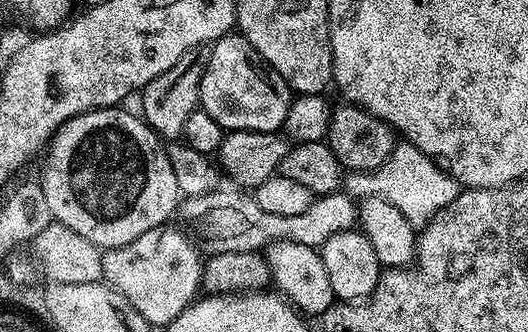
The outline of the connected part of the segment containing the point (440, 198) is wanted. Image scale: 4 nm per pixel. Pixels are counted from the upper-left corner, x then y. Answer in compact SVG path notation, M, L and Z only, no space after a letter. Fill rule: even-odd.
M398 141L395 142L392 153L388 157L388 161L384 161L384 165L371 171L349 172L342 180L341 190L351 195L356 201L366 199L370 195L380 197L380 201L388 201L394 208L400 209L400 213L404 213L404 217L408 217L408 221L414 228L421 229L432 221L432 217L436 217L438 211L443 211L448 205L452 205L452 201L456 201L460 184L453 179L450 172L438 166L432 157L428 157L423 151L416 149L416 145Z

